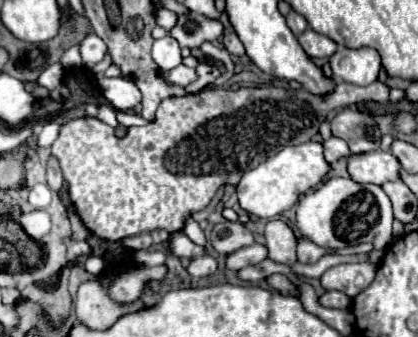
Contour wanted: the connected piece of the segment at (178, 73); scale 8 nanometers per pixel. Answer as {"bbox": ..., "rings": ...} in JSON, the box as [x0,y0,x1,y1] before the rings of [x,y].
{"bbox":[165,64,197,86],"rings":[[[179,64],[177,68],[165,72],[165,76],[167,76],[167,80],[169,80],[171,84],[177,84],[177,86],[187,86],[189,82],[193,82],[193,80],[197,78],[195,70],[189,68],[189,66],[185,66],[185,64]]]}

